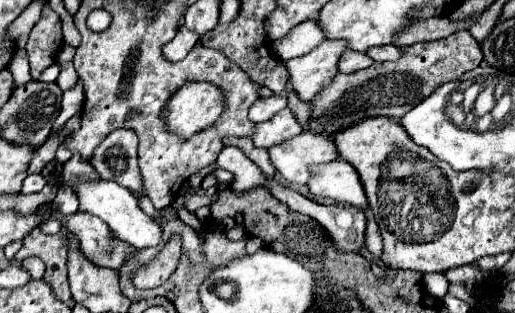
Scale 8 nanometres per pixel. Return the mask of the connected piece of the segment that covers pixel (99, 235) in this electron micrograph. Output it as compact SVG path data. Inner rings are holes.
M84 212L66 214L62 216L60 226L80 240L82 252L94 264L118 270L128 258L128 254L136 252L136 248L122 244L122 240L118 238L112 240L110 228L106 228L106 224L102 224L102 220L98 220L96 216L86 216ZM110 248L112 248L112 254L108 254Z

